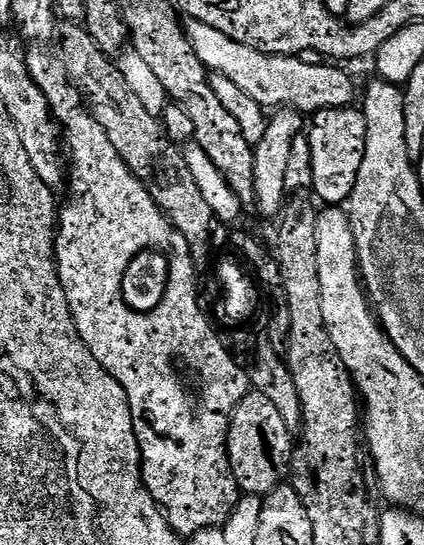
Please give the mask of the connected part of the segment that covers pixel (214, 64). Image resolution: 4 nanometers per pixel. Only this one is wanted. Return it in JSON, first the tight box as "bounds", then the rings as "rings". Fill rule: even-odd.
{"bounds":[184,19,358,113],"rings":[[[188,19],[184,23],[184,32],[188,35],[194,53],[198,55],[198,61],[202,61],[202,65],[207,67],[212,75],[221,75],[234,81],[234,85],[238,85],[238,89],[242,89],[242,93],[254,97],[254,101],[258,101],[265,109],[292,108],[301,113],[315,113],[322,109],[351,107],[357,102],[358,87],[356,91],[355,81],[340,68],[343,66],[329,65],[324,61],[318,65],[306,65],[295,55],[262,53],[258,49],[250,49],[250,45],[242,45],[238,41],[226,37],[226,33],[218,33],[218,29],[214,29],[211,25],[206,25],[197,19]]]}

